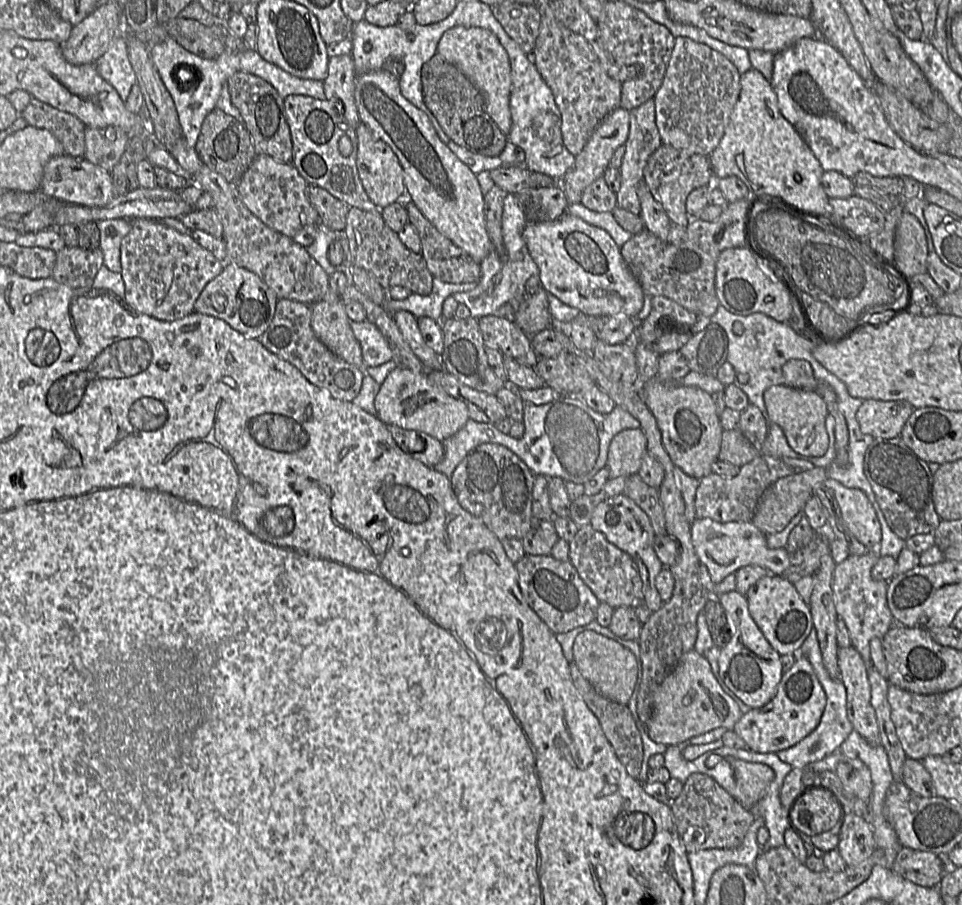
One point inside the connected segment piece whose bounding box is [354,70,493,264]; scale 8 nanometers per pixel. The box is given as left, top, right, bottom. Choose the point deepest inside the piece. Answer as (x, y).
(444, 189)

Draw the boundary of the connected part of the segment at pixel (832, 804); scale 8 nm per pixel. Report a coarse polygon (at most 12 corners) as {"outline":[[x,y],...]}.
{"outline":[[827,789],[806,792],[789,810],[791,827],[811,837],[842,816]]}

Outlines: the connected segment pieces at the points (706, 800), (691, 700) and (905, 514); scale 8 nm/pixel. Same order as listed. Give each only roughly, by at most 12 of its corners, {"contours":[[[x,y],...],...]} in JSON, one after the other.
{"contours":[[[713,778],[670,807],[687,852],[737,848],[755,819]],[[693,649],[656,690],[646,730],[671,746],[743,713]],[[900,438],[875,439],[864,474],[902,540],[934,534],[933,473]]]}

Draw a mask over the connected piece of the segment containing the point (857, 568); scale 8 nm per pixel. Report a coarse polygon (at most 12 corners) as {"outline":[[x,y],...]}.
{"outline":[[877,549],[849,555],[832,577],[834,604],[866,667],[870,641],[895,621]]}

